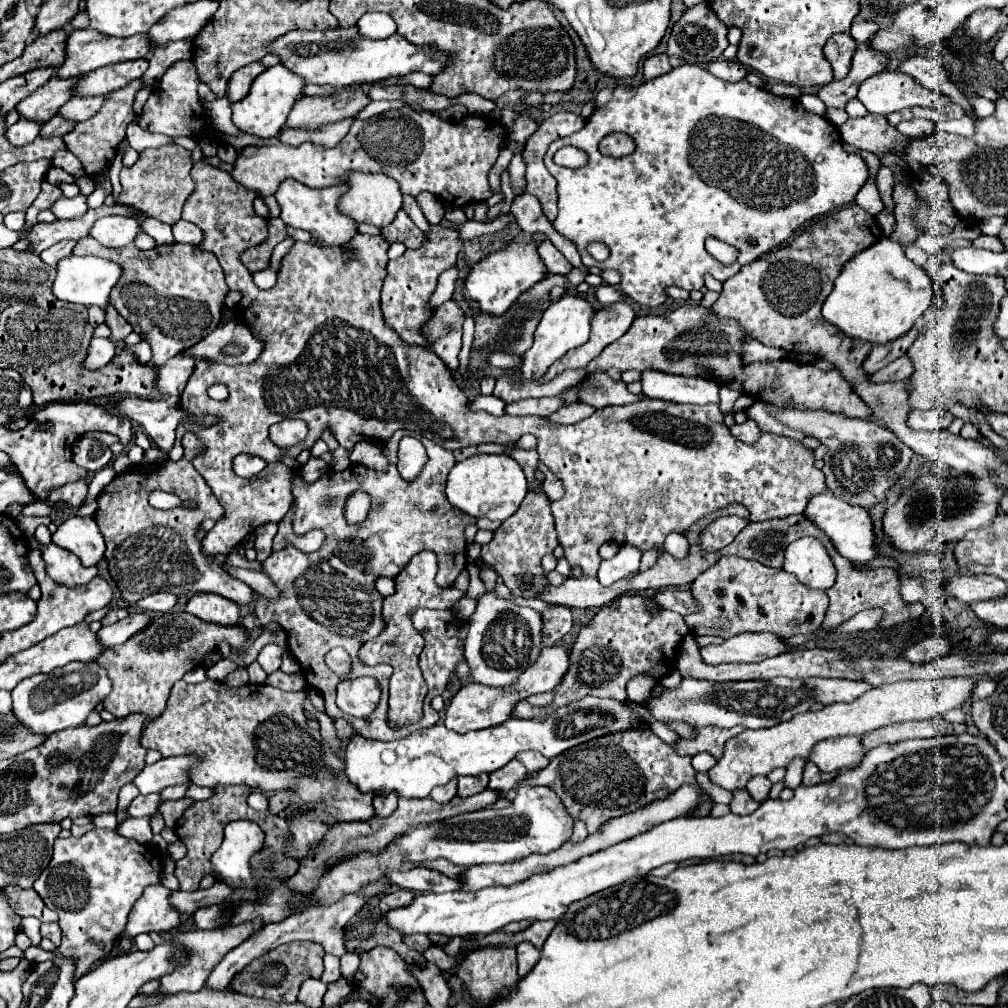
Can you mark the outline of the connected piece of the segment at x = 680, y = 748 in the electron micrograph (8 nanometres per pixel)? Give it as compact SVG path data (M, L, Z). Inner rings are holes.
M736 725L732 729L722 729L722 727L694 727L694 737L678 737L674 743L672 743L672 749L680 755L698 755L702 751L710 753L714 759L720 759L722 753L724 753L724 743L726 739L730 737L736 737L738 733L744 731L742 725Z

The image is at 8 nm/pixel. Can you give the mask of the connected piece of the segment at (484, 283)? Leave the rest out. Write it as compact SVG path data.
M520 233L510 241L508 249L492 253L484 257L484 261L472 267L470 275L464 281L464 301L476 301L478 311L482 313L502 315L516 303L516 299L524 291L528 291L534 283L538 283L544 277L546 277L546 269L538 257L534 241L524 233Z

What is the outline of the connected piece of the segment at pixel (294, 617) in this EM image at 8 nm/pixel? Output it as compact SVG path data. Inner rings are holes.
M405 429L396 431L392 439L386 443L386 453L390 457L390 465L386 471L372 471L360 465L350 465L344 471L326 471L314 483L304 483L300 475L294 477L292 481L292 493L296 499L296 513L292 519L294 533L304 535L310 529L322 529L328 535L328 541L316 553L302 553L302 551L296 551L294 547L286 547L278 553L272 553L262 565L264 565L264 571L276 583L276 587L280 589L282 599L266 601L258 597L254 601L254 615L258 623L276 621L288 633L288 649L298 659L306 675L306 683L318 689L320 695L324 697L326 713L330 719L338 719L338 707L334 703L334 697L336 697L336 685L342 681L342 677L336 677L336 673L332 673L332 669L328 669L328 665L324 663L324 657L330 649L342 647L352 657L352 671L344 675L344 679L372 675L380 681L382 699L376 711L368 719L346 717L346 721L350 721L352 729L358 735L366 739L378 739L378 741L404 739L412 733L412 729L432 727L440 719L440 715L430 707L430 699L446 691L454 675L454 667L462 659L462 643L458 641L460 621L454 617L452 611L420 608L410 612L413 626L426 639L426 647L420 655L418 665L428 683L428 695L424 699L422 721L418 721L416 725L410 725L408 729L398 729L398 731L390 729L386 725L386 711L389 707L392 665L368 667L358 661L358 647L364 641L376 637L384 627L382 597L374 589L374 579L396 577L414 553L420 553L422 549L432 549L438 553L436 585L442 589L452 587L460 571L466 567L464 529L466 525L476 523L474 517L468 517L462 511L454 509L444 495L446 475L456 463L452 451L446 451L434 445L432 441L424 439L424 447L428 451L428 463L424 471L412 483L406 483L400 477L397 470L398 446L406 432ZM356 489L364 489L372 495L372 511L366 523L362 523L360 527L350 527L344 521L344 503ZM328 497L332 497L332 505L324 505Z

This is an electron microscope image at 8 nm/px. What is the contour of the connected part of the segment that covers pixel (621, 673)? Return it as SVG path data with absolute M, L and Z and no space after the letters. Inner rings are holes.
M622 595L610 605L602 607L596 617L584 625L576 637L570 655L570 667L556 687L556 701L544 709L534 709L528 703L516 705L512 709L514 719L546 719L556 709L580 701L586 695L608 697L616 701L626 699L626 685L632 677L648 673L650 677L662 679L672 673L676 667L676 653L684 639L690 633L682 615L658 607L654 599L640 595Z

